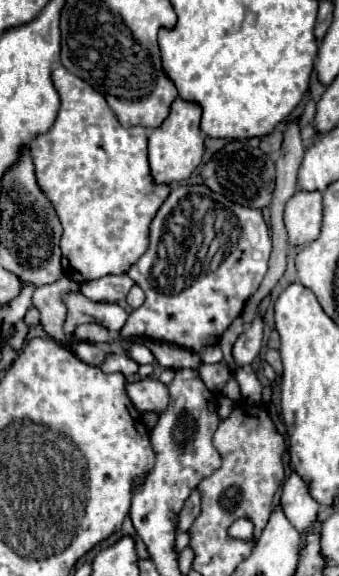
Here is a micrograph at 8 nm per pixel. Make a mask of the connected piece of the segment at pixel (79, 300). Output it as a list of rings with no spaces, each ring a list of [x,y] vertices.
[[[70,293],[64,297],[68,307],[68,317],[64,323],[64,333],[68,343],[76,343],[74,329],[82,323],[100,323],[110,329],[110,333],[118,333],[128,319],[128,313],[118,303],[92,303],[82,293]]]

